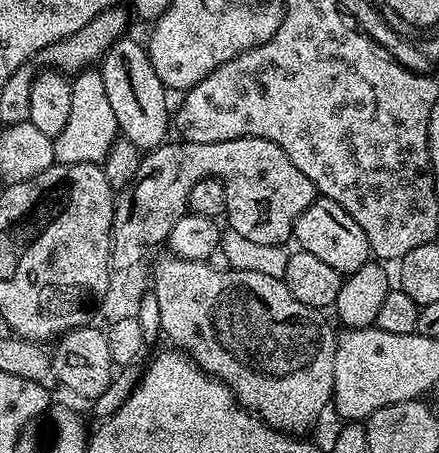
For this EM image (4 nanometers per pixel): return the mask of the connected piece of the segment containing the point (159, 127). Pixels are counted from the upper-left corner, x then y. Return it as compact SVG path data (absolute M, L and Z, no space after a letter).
M132 35L119 37L108 48L99 71L122 137L141 151L151 151L165 144L168 129L170 133L170 93L162 79L158 79L158 71L154 71L154 63L150 63L147 48L141 42L139 45Z

